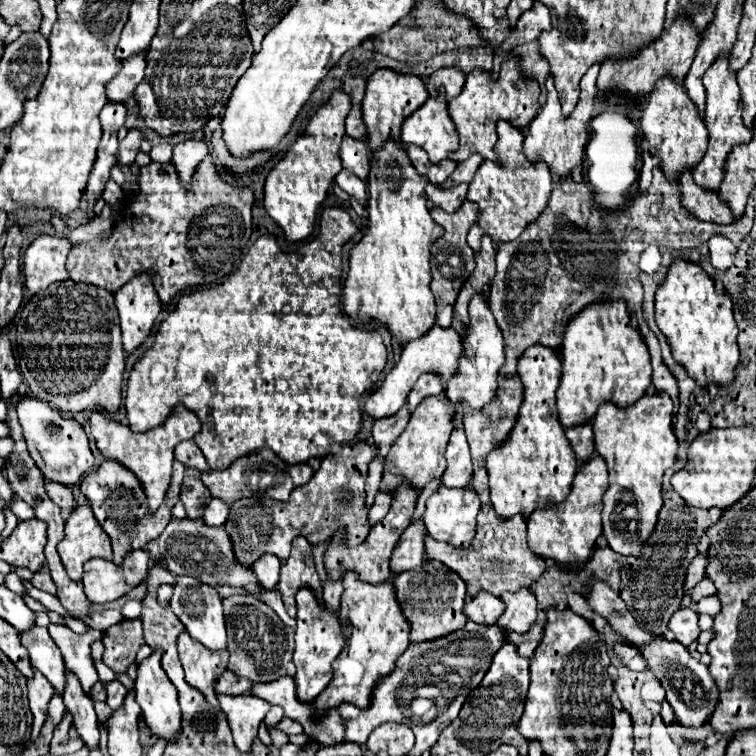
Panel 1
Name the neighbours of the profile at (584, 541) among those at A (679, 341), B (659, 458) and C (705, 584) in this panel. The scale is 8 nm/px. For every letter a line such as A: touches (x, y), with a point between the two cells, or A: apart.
A: apart
B: touches (605, 491)
C: apart

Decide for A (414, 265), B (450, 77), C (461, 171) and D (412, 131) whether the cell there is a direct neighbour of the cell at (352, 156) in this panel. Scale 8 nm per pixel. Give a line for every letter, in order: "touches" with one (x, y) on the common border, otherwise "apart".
A: touches (369, 166)
B: apart
C: apart
D: apart

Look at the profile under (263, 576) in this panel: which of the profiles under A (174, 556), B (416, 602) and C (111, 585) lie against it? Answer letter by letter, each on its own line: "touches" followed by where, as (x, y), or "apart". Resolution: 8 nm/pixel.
A: touches (257, 579)
B: apart
C: apart

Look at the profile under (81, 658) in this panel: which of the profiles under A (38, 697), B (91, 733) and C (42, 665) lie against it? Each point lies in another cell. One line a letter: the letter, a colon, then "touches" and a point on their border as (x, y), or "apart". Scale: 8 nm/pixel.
A: apart
B: touches (78, 679)
C: touches (56, 646)

